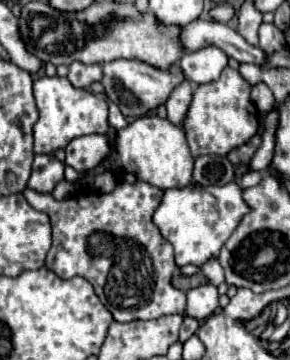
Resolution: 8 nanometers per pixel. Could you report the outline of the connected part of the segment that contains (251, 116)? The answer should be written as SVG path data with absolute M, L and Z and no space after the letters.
M228 66L216 82L200 84L196 88L184 122L186 140L192 148L194 158L204 154L226 156L232 148L246 144L258 132L258 110L250 100L250 90L252 86L240 76L240 72Z

